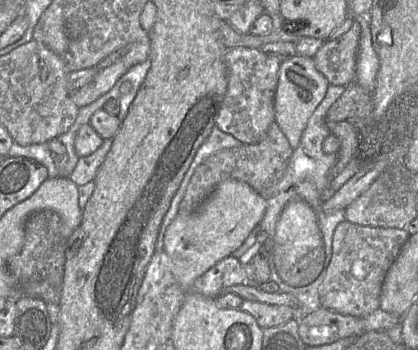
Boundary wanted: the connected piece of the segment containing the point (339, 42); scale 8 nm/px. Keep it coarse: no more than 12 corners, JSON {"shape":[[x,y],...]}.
{"shape":[[360,26],[327,39],[312,57],[330,85],[355,81]]}

